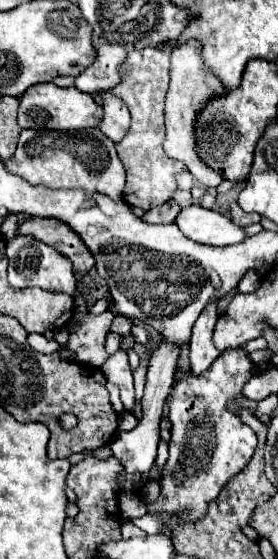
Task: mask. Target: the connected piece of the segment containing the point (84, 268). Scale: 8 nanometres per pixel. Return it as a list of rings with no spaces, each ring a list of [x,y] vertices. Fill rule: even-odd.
[[[25,219],[19,223],[17,235],[31,235],[63,253],[63,257],[73,263],[75,275],[83,277],[95,265],[95,259],[83,245],[83,241],[79,241],[79,237],[57,219]]]

